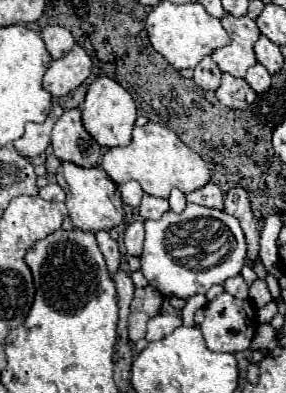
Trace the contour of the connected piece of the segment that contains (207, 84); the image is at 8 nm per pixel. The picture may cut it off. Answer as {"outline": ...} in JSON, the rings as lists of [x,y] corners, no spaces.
{"outline":[[[205,56],[197,68],[195,68],[195,76],[193,82],[203,88],[203,90],[217,90],[221,84],[221,70],[219,66],[211,60],[211,56]]]}

